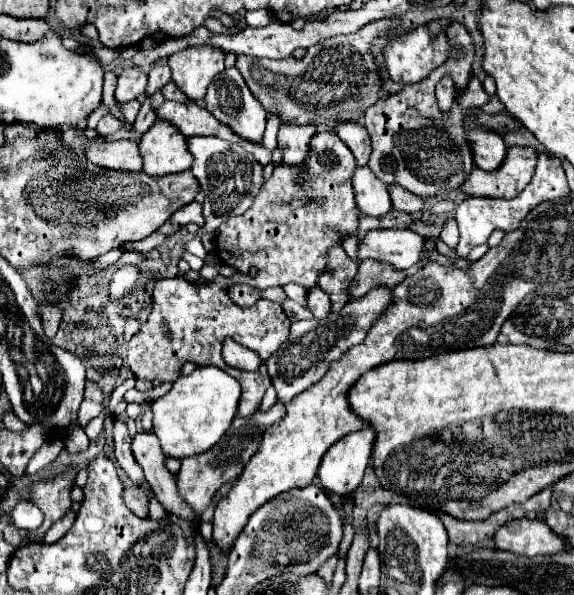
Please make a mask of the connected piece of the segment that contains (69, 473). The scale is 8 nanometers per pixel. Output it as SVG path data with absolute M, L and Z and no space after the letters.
M69 466L54 481L44 481L44 483L32 485L32 493L34 493L32 503L38 505L40 511L44 513L44 525L36 533L36 541L42 541L46 531L56 521L60 521L66 515L66 511L70 509L70 505L72 505L70 489L72 489L72 483L74 483L74 477L77 476L77 473L75 467Z

